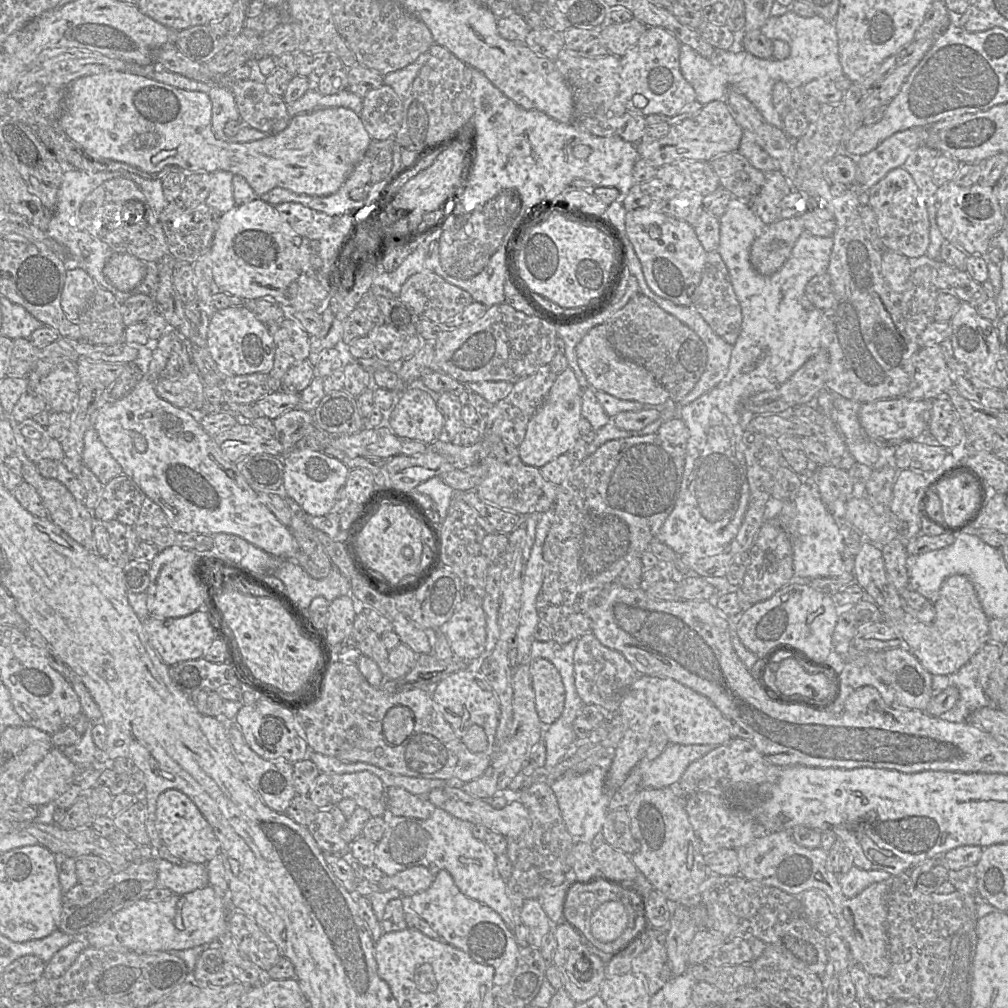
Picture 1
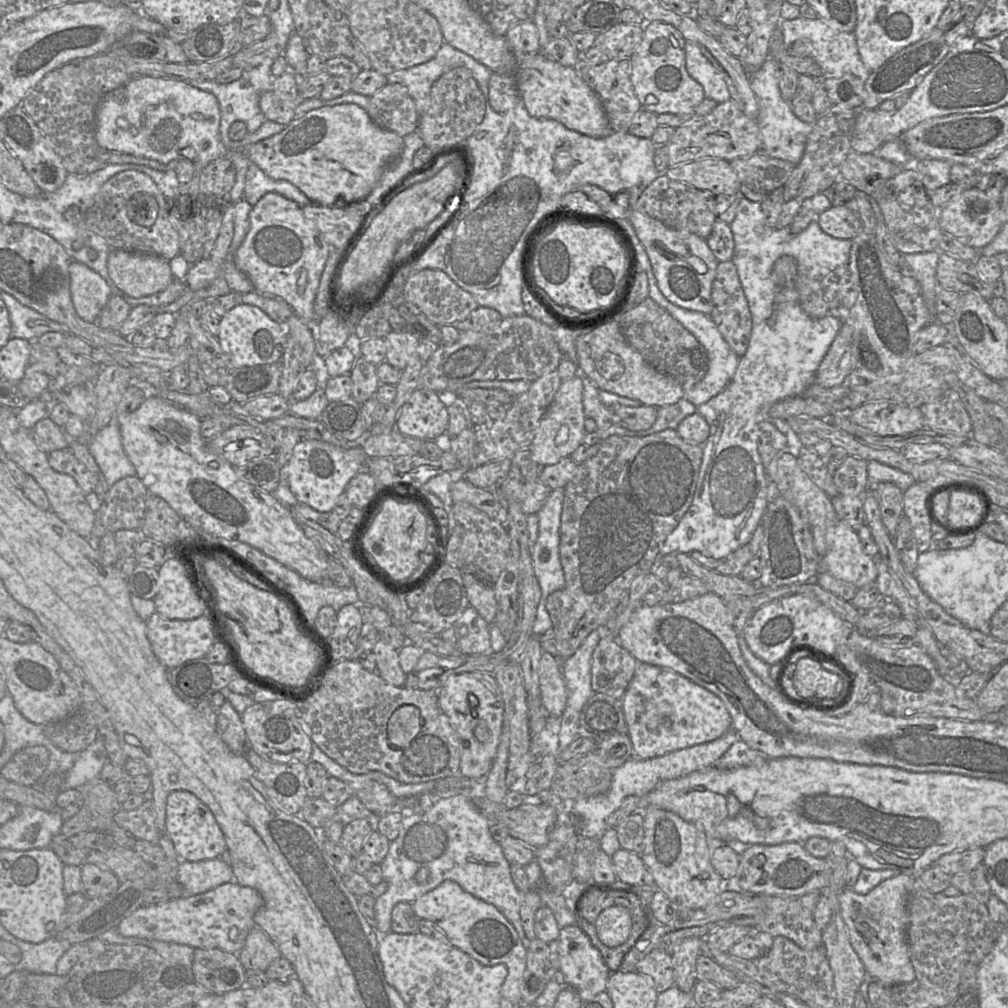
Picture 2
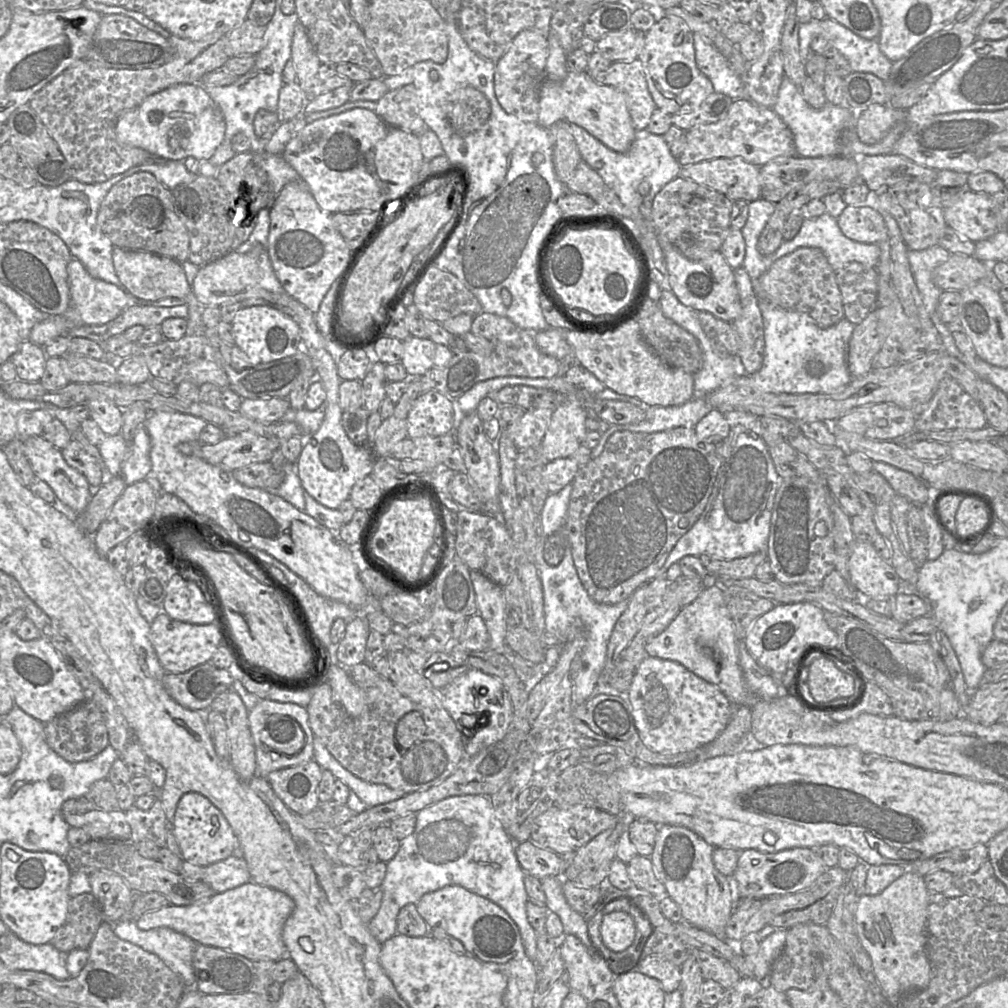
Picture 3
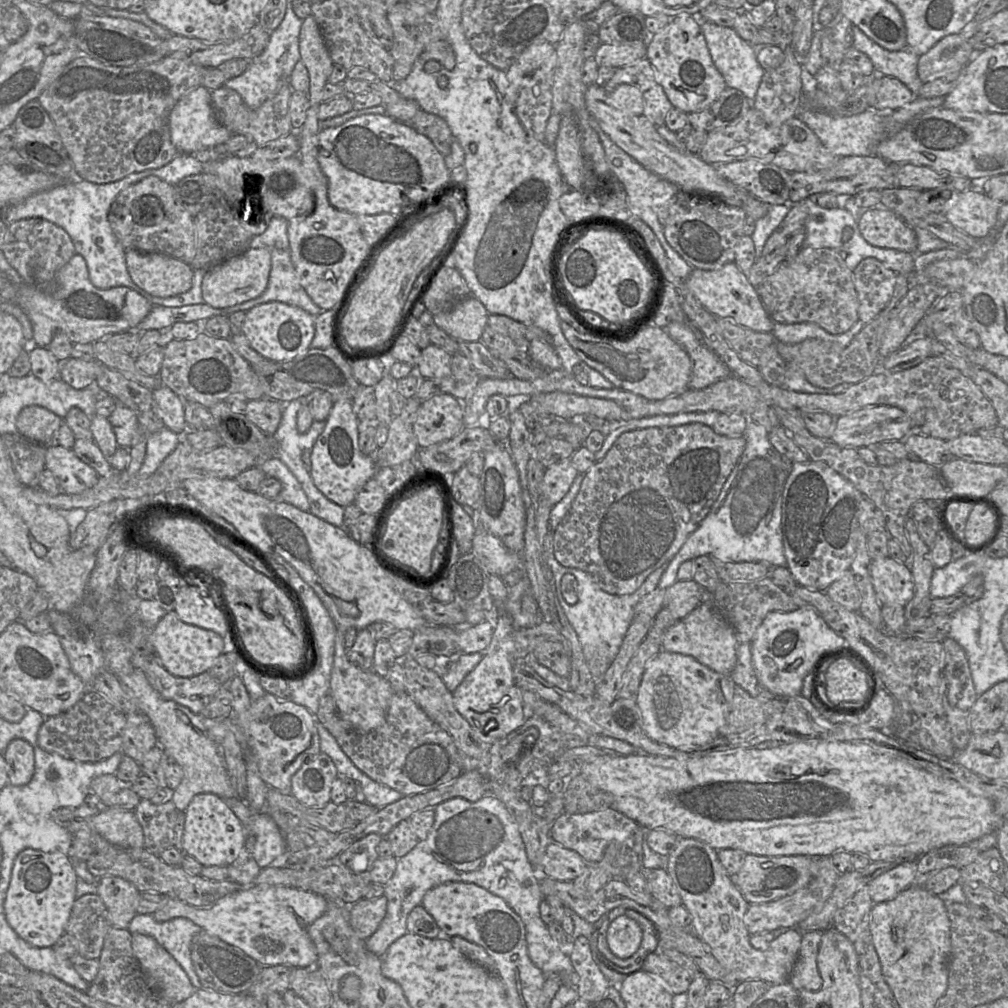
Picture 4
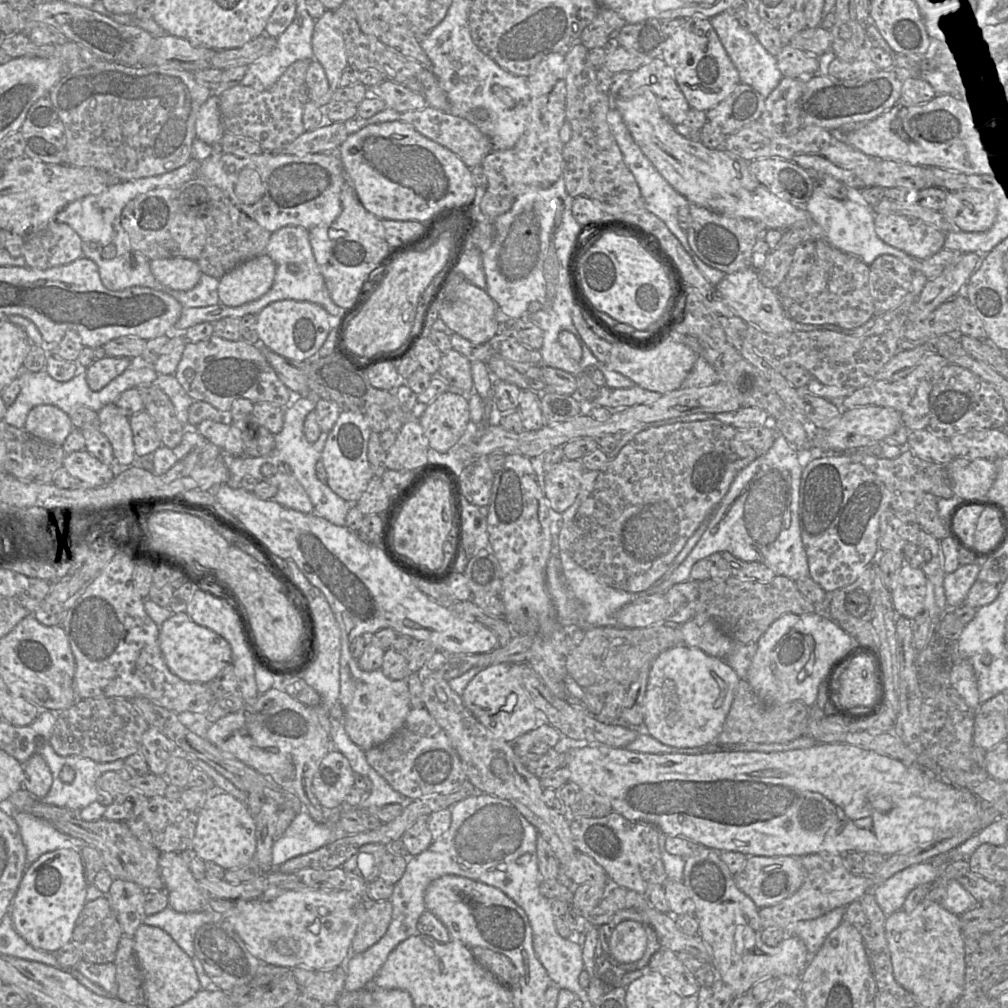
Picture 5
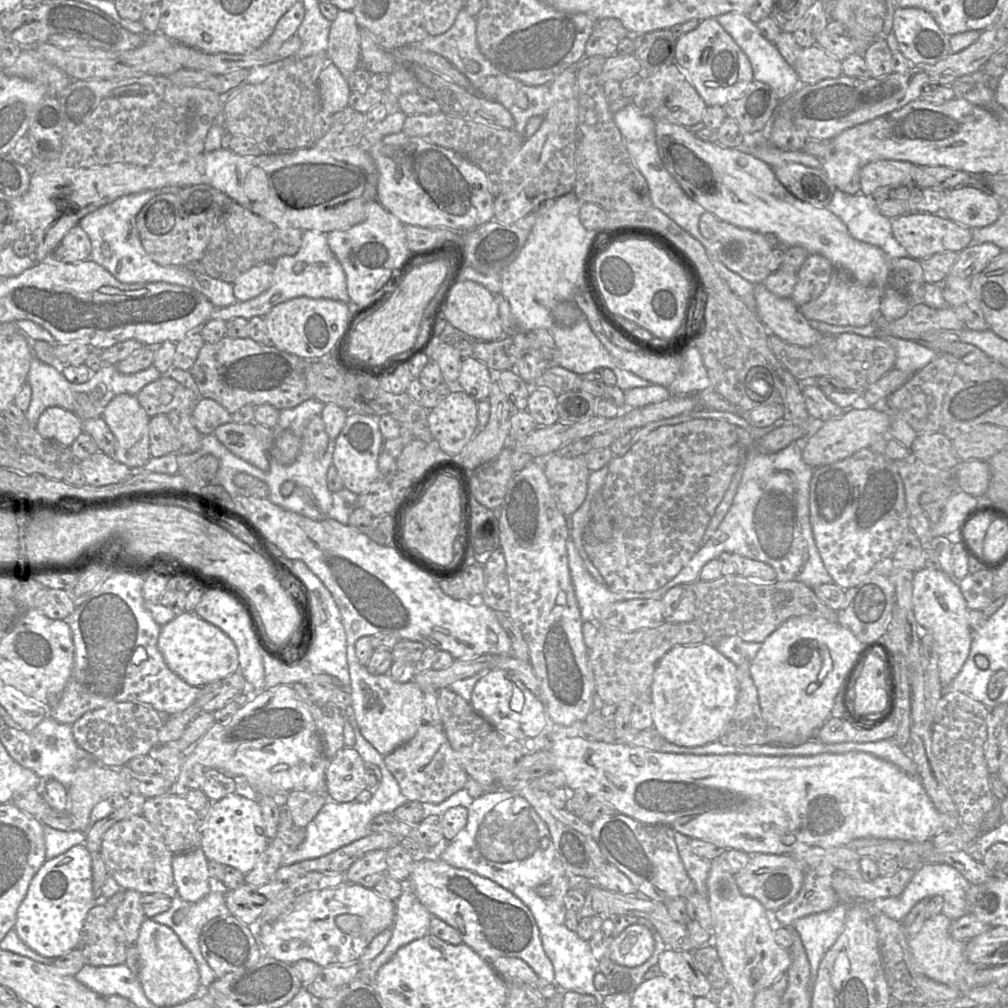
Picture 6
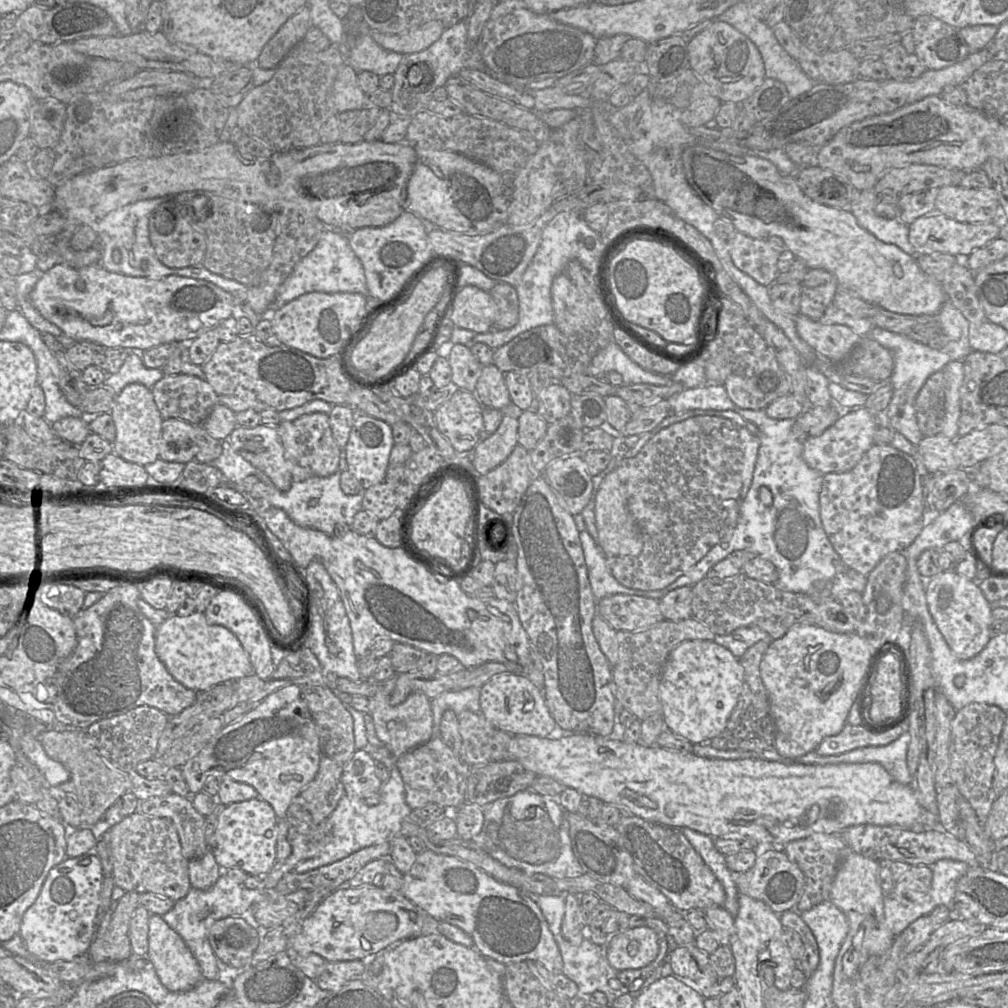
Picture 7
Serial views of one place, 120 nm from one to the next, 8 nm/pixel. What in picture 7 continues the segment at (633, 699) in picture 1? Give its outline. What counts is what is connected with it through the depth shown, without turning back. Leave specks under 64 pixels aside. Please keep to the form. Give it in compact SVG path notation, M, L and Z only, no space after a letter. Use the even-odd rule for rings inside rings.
M687 640L669 654L660 679L659 695L666 729L692 744L718 736L738 703L744 668L730 650L714 640Z

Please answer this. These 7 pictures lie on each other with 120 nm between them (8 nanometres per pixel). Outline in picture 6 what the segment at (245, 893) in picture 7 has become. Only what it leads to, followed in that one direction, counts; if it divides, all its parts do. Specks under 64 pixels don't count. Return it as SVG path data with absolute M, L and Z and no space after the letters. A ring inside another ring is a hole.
M214 887L206 897L193 903L187 902L179 896L176 896L172 898L171 906L167 911L152 917L155 922L171 928L179 937L182 944L193 955L198 967L199 980L202 989L207 989L217 978L200 951L199 936L202 928L207 922L217 917L226 917L227 915L230 915L225 903L224 894L225 891L222 888Z

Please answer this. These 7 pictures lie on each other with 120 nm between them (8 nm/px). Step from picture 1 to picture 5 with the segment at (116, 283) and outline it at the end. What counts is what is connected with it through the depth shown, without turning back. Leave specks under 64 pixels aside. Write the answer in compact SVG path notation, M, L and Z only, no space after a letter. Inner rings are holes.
M183 257L150 260L150 269L161 284L179 291L192 289L202 274L196 261Z

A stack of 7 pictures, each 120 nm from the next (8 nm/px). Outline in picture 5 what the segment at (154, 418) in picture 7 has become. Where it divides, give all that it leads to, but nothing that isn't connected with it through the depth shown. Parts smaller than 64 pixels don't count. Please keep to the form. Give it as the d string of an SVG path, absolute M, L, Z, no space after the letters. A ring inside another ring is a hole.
M107 404L98 411L99 430L112 445L116 463L130 465L136 459L133 434L129 417L114 404Z

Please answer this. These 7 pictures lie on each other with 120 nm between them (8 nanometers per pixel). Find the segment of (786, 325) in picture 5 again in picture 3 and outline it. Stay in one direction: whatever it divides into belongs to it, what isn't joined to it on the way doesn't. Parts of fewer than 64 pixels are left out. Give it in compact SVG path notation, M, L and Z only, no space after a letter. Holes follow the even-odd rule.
M658 235L658 240L664 253L670 288L683 305L696 311L707 311L730 323L741 315L742 306L734 269L719 251L712 251L699 260L692 260L663 236Z

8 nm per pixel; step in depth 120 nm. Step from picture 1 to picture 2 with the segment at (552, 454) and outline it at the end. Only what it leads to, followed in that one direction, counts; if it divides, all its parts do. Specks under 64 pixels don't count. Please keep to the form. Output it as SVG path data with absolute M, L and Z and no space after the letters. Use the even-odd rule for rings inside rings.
M583 375L562 381L553 401L543 415L529 447L531 457L540 467L557 464L568 458L583 444L586 435L584 422L586 419L583 407Z

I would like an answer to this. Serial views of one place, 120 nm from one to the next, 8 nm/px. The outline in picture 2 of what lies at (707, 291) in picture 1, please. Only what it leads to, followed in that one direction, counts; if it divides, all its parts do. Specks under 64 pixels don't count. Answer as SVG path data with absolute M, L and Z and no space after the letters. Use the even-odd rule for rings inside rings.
M731 261L719 262L711 289L713 309L709 317L738 357L742 357L749 346L752 317L749 305L739 280L737 269Z

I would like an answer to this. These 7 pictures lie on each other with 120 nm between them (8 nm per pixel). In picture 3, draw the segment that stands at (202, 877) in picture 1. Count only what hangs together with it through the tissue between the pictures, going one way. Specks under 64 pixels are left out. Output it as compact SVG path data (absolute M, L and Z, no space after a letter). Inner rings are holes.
M230 856L205 866L202 881L221 893L250 882L251 876L243 857Z

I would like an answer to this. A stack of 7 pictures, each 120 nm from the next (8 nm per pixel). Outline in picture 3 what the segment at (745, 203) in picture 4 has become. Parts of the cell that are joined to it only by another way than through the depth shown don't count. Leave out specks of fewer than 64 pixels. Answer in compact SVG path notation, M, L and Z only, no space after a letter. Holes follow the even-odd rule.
M569 71L563 81L557 82L546 78L542 82L539 88L538 123L544 127L550 127L558 121L568 121L582 127L608 148L618 153L627 152L636 136L624 94L613 86L596 82L587 72Z

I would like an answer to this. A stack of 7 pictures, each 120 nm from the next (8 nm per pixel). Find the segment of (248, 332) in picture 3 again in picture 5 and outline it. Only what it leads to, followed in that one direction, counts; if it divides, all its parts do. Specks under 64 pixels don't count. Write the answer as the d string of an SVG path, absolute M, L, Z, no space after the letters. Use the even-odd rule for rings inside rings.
M280 300L263 308L256 317L257 334L267 348L284 358L304 361L319 351L330 330L336 329L339 316L331 316L315 303Z

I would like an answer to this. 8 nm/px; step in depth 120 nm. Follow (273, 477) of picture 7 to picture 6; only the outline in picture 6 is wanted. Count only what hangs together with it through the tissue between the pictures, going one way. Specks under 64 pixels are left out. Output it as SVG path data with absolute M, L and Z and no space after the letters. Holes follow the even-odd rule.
M233 421L218 426L213 433L234 455L268 471L270 460L256 431L255 423L240 424Z

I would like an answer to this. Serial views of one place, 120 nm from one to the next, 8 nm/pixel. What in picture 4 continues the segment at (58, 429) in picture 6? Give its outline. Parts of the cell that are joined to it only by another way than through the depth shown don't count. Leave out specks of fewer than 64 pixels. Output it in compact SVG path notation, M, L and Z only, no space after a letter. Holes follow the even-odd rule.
M41 406L25 407L17 417L17 433L28 440L49 445L64 419Z

